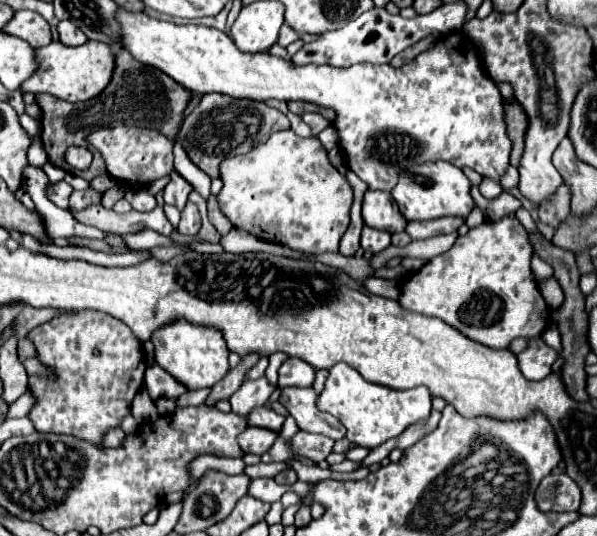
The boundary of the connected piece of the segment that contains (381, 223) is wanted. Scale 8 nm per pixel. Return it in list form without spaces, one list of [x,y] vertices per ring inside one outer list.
[[[367,191],[363,197],[361,215],[365,225],[387,233],[405,231],[407,225],[407,219],[403,219],[399,207],[395,207],[391,193],[387,191]]]

